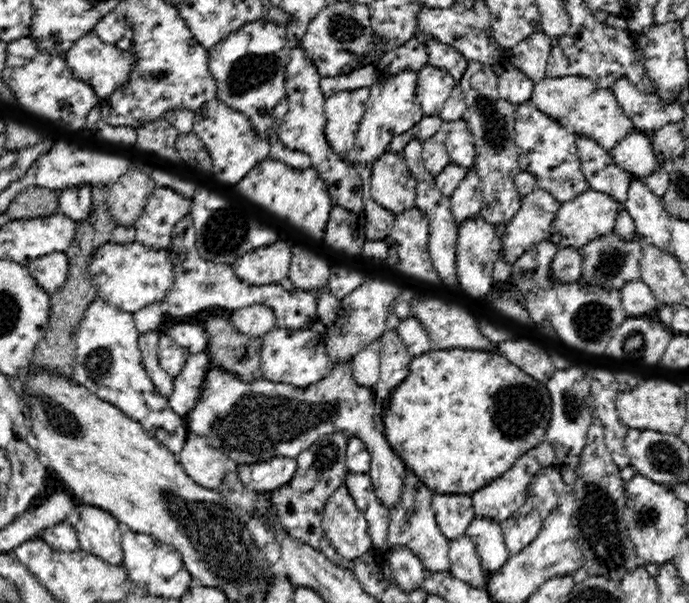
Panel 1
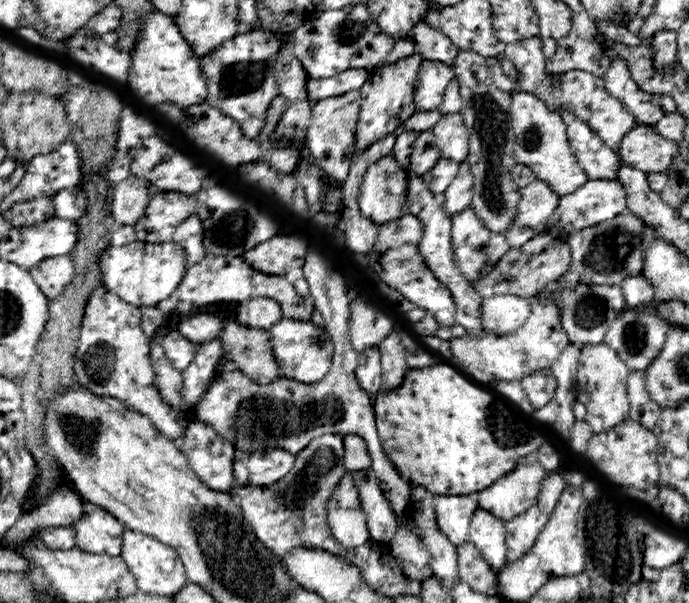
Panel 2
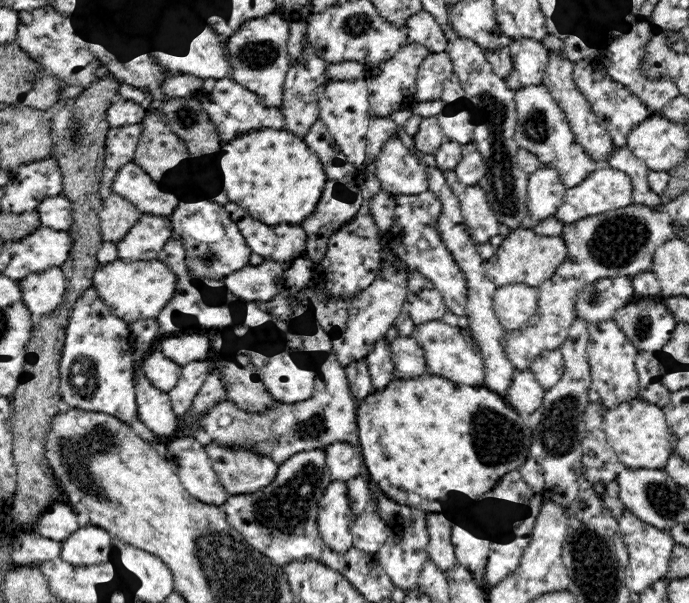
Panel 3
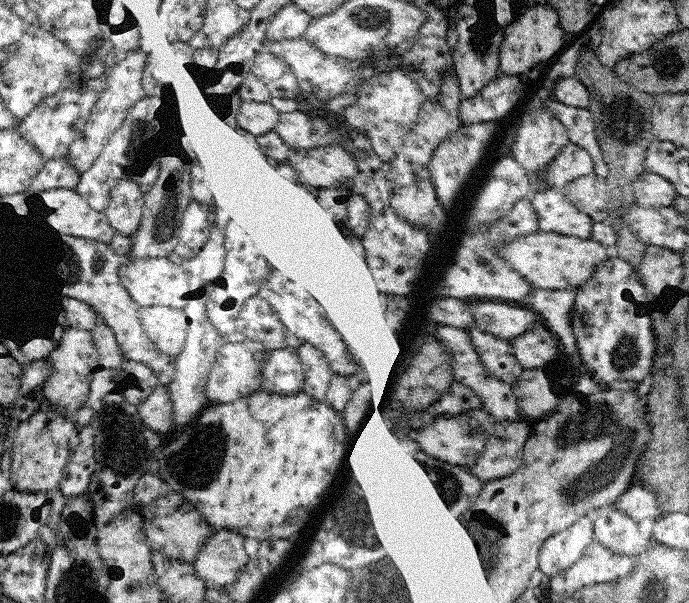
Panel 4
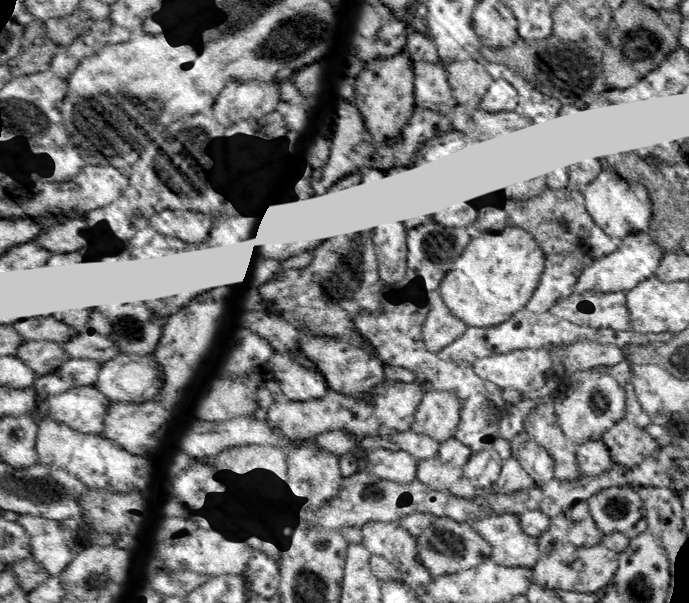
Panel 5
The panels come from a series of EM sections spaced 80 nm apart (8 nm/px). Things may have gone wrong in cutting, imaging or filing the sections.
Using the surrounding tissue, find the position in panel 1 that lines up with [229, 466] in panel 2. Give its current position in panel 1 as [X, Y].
[224, 469]

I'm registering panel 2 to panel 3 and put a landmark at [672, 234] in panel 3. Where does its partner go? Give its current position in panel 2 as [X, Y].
[667, 241]

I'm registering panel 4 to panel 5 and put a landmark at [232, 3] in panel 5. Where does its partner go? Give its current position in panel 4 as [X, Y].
[598, 494]

